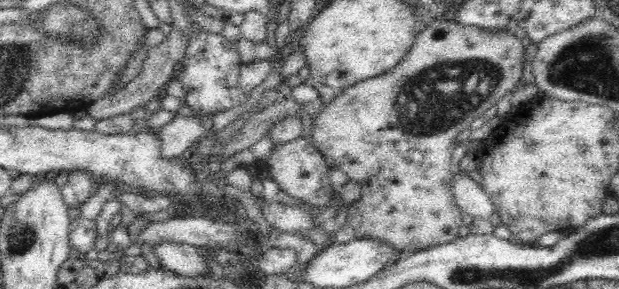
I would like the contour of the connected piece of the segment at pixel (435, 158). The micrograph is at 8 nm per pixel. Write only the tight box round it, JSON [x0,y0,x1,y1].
[313,17,526,255]

